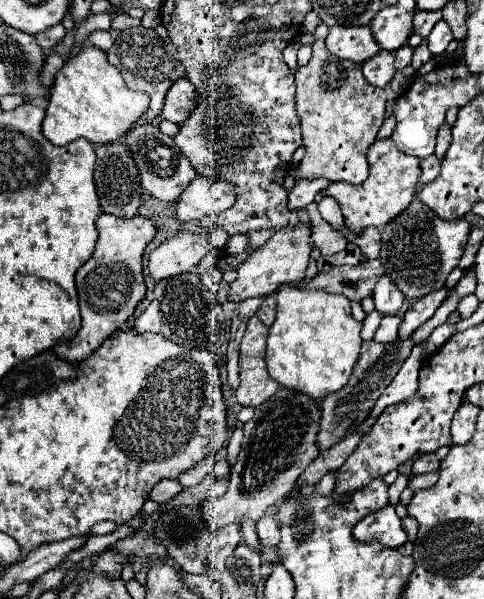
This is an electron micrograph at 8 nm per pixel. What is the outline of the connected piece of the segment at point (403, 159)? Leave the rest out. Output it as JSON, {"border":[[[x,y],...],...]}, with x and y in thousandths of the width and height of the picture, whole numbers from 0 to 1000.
{"border":[[[808,230],[775,234],[758,250],[758,270],[762,270],[762,297],[750,307],[690,304],[671,317],[671,324],[688,327],[700,337],[717,377],[733,387],[746,387],[754,377],[800,374],[824,354],[833,354],[857,327],[857,304],[870,290],[866,267],[857,260],[824,254]]]}

